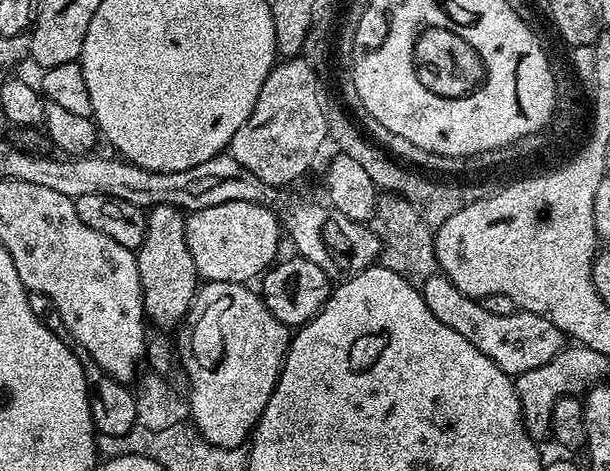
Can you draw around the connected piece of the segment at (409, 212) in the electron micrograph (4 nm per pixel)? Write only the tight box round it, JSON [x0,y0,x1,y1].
[369,193,438,284]

